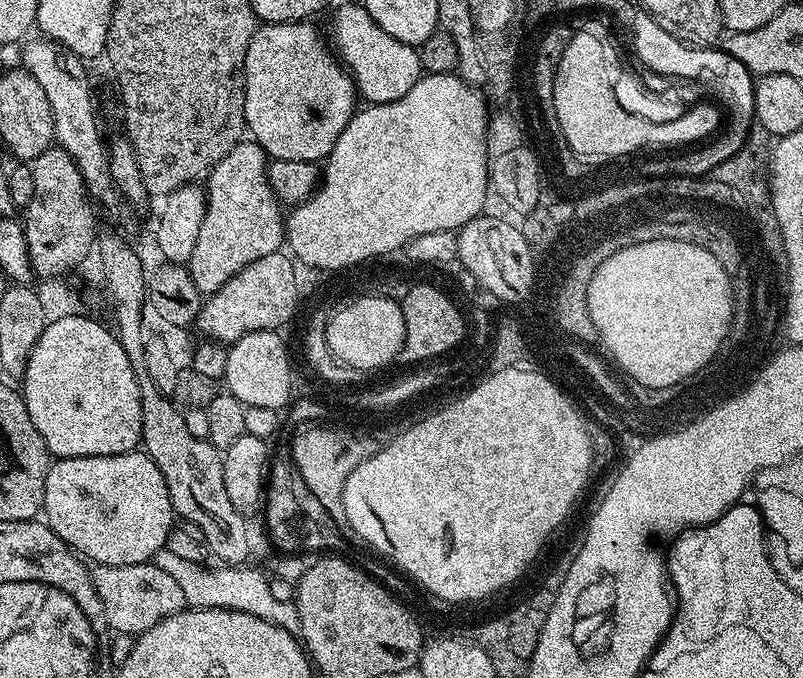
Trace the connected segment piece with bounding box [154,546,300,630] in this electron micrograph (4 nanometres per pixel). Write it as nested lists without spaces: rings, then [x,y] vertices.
[[[167,546],[158,549],[154,557],[158,570],[170,574],[184,595],[185,605],[192,608],[233,608],[236,612],[245,612],[260,616],[280,628],[299,629],[298,614],[293,602],[278,602],[274,594],[270,594],[269,577],[263,576],[256,568],[249,566],[215,566],[207,568],[207,563],[190,562],[174,554]]]

